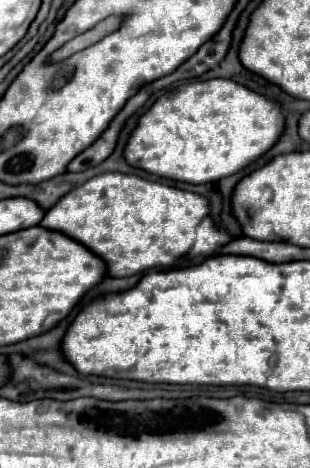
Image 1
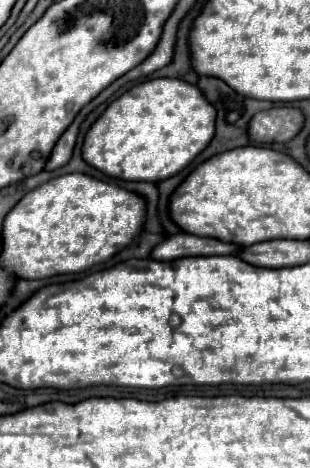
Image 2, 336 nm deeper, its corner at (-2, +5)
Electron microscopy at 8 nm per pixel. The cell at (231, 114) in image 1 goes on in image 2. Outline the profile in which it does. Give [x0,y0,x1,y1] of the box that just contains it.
[82,79,216,183]

